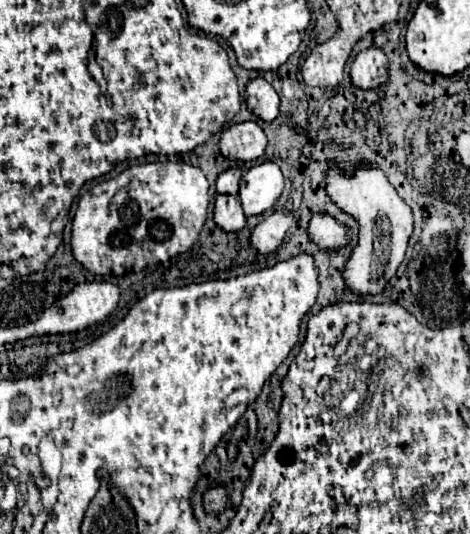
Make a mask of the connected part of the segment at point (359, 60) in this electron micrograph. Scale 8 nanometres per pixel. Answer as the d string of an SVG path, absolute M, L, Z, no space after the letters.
M380 48L362 50L352 62L350 78L352 78L352 84L362 88L362 90L382 86L388 80L388 58L386 58L386 54Z

